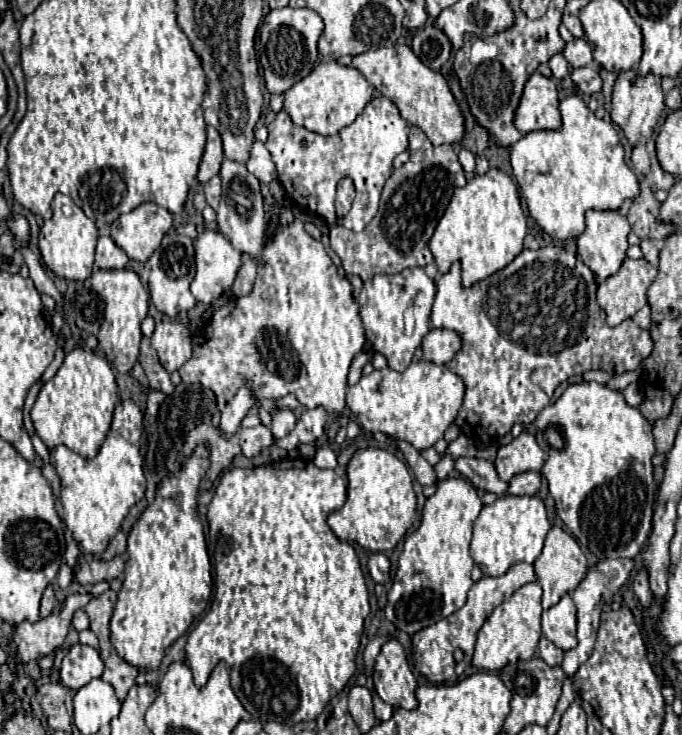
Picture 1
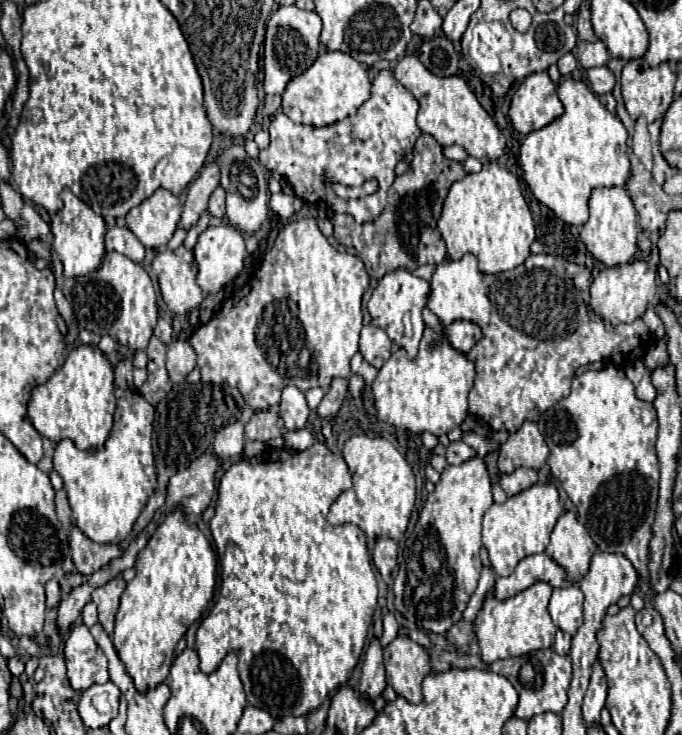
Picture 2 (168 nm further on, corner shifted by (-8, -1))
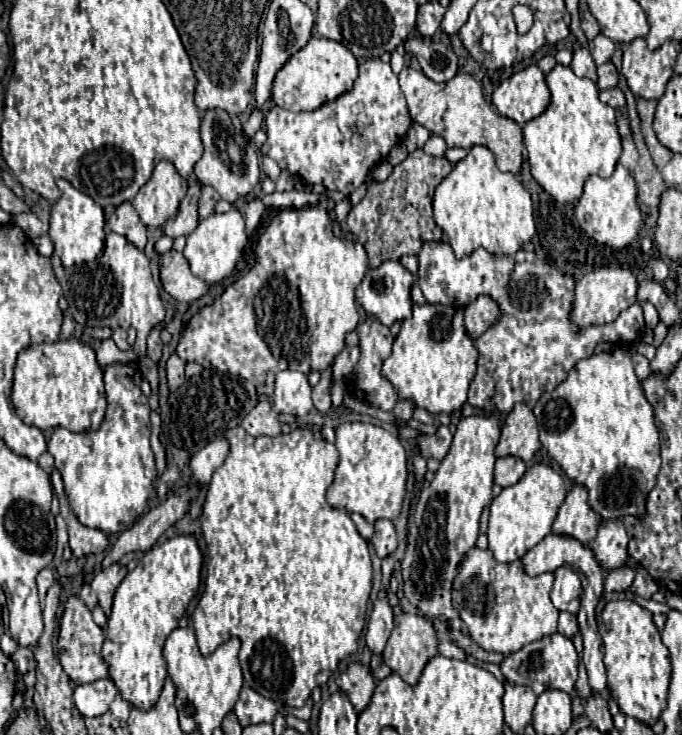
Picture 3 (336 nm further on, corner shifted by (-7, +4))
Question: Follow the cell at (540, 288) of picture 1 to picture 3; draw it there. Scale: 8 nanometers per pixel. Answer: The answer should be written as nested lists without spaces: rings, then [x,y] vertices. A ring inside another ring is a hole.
[[[425,242],[419,256],[419,286],[427,298],[429,304],[457,304],[467,306],[473,300],[477,300],[481,294],[491,296],[493,302],[499,306],[499,320],[475,340],[475,348],[479,350],[477,360],[477,374],[471,380],[469,386],[469,404],[473,408],[485,410],[485,412],[497,412],[497,414],[509,414],[517,402],[525,402],[529,408],[533,408],[543,392],[553,392],[561,382],[565,382],[569,370],[583,358],[593,356],[593,350],[601,342],[619,342],[619,346],[629,346],[633,342],[639,342],[643,332],[643,310],[639,304],[629,306],[619,314],[619,318],[611,324],[603,326],[587,326],[579,328],[571,320],[573,312],[573,290],[575,290],[575,278],[561,274],[553,264],[541,260],[535,256],[535,252],[519,250],[513,256],[491,256],[487,250],[479,248],[473,254],[465,258],[455,258],[451,246],[447,242]]]

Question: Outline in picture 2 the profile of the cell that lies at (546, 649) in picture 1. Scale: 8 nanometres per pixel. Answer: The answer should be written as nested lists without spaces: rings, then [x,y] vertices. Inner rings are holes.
[[[558,631],[558,633],[556,633],[554,649],[556,649],[560,655],[568,655],[568,653],[570,653],[570,641],[572,641],[572,635],[568,635],[568,633],[564,633],[564,631]]]

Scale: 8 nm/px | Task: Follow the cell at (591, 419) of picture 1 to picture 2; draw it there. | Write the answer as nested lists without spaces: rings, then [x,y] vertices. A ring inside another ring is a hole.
[[[608,365],[600,371],[576,375],[572,381],[572,393],[546,409],[538,419],[538,427],[550,447],[548,465],[552,475],[562,483],[564,491],[576,505],[578,519],[588,527],[598,549],[624,553],[632,561],[638,575],[648,579],[648,543],[656,515],[660,477],[656,457],[658,421],[653,404],[640,401],[626,373]]]

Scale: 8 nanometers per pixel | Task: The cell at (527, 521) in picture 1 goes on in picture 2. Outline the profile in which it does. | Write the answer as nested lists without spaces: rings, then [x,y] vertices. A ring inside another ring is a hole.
[[[534,483],[522,493],[508,497],[506,503],[494,503],[484,515],[482,543],[488,549],[490,563],[500,577],[508,577],[520,559],[542,553],[550,541],[550,531],[562,513],[558,489],[550,483]]]

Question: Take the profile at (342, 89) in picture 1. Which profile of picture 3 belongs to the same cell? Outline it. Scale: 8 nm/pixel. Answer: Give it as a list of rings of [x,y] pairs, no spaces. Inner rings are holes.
[[[311,38],[303,50],[299,50],[291,60],[277,72],[273,82],[273,100],[277,106],[291,112],[309,112],[317,110],[325,102],[349,92],[357,80],[359,68],[357,60],[349,48],[327,38]]]

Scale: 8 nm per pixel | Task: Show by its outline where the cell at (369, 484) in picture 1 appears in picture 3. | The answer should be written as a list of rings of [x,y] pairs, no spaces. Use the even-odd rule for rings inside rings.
[[[365,422],[341,424],[335,432],[335,446],[341,460],[335,470],[335,480],[327,490],[327,504],[345,512],[357,512],[369,524],[375,524],[379,518],[395,522],[405,502],[407,484],[407,452],[399,438],[381,426]]]

